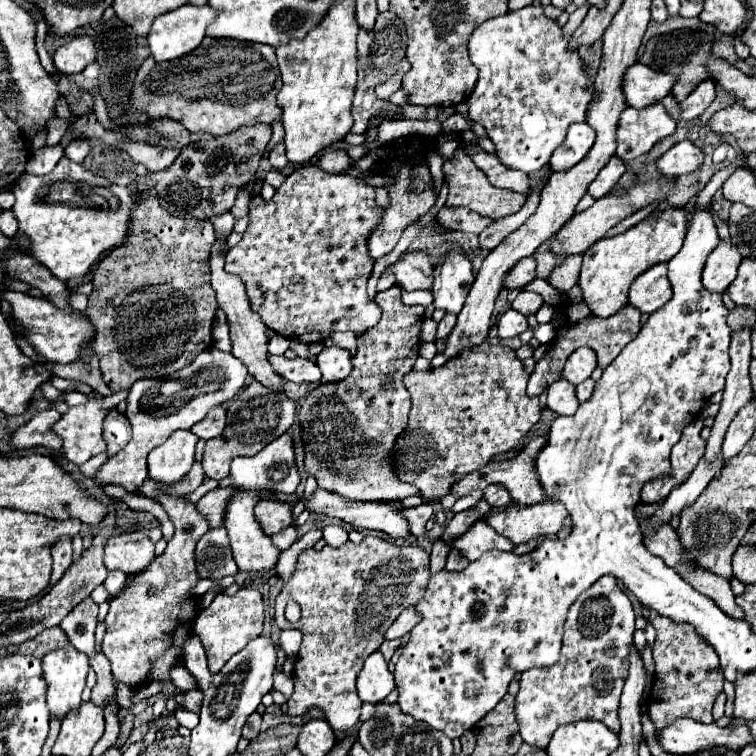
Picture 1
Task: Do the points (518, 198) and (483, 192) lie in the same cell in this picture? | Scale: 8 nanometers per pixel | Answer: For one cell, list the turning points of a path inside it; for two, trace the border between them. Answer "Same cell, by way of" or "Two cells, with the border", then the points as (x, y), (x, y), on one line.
Same cell, by way of (484, 191)

